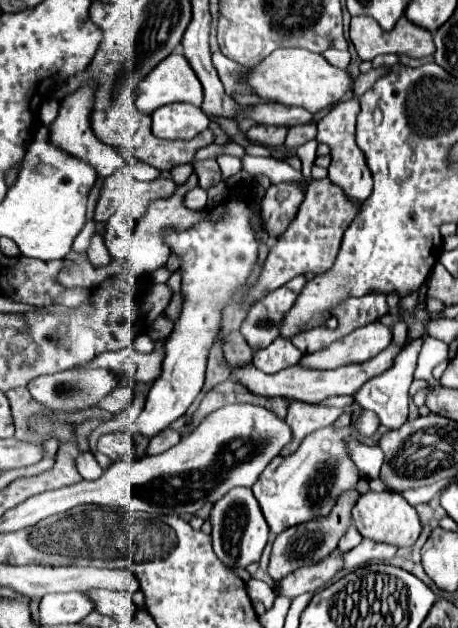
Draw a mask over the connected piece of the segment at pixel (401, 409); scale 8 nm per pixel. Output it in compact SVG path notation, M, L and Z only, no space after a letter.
M416 338L410 344L406 344L406 348L402 348L402 352L396 356L396 364L392 364L386 372L370 378L366 384L362 384L358 392L352 394L352 398L362 408L376 412L382 426L386 426L388 430L396 430L408 420L408 388L414 380L414 370L416 370L420 348L422 348L422 338Z

